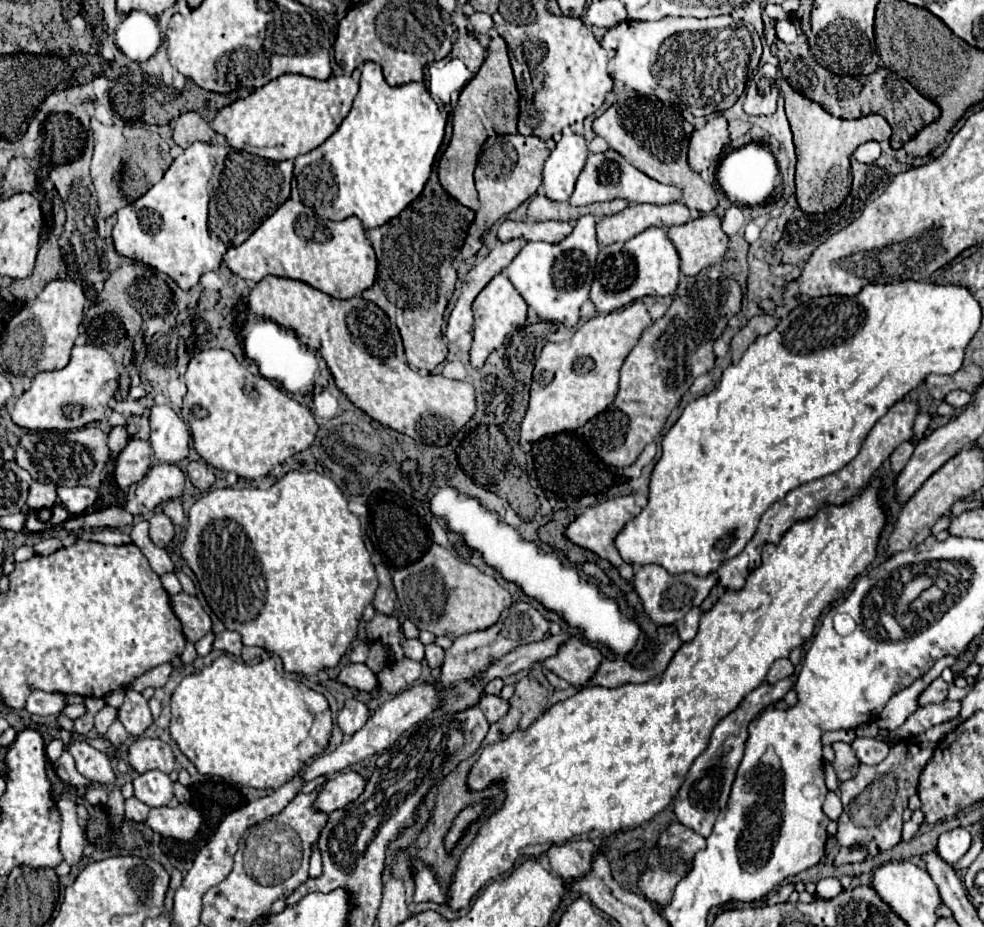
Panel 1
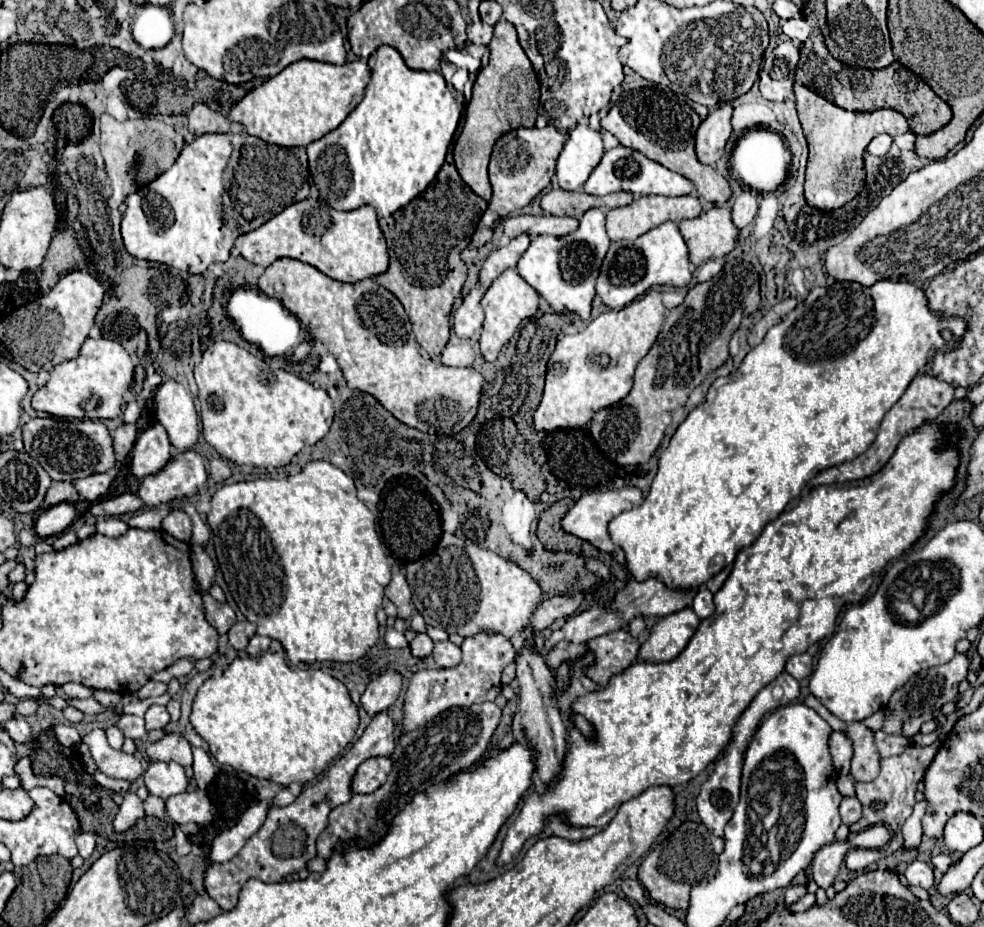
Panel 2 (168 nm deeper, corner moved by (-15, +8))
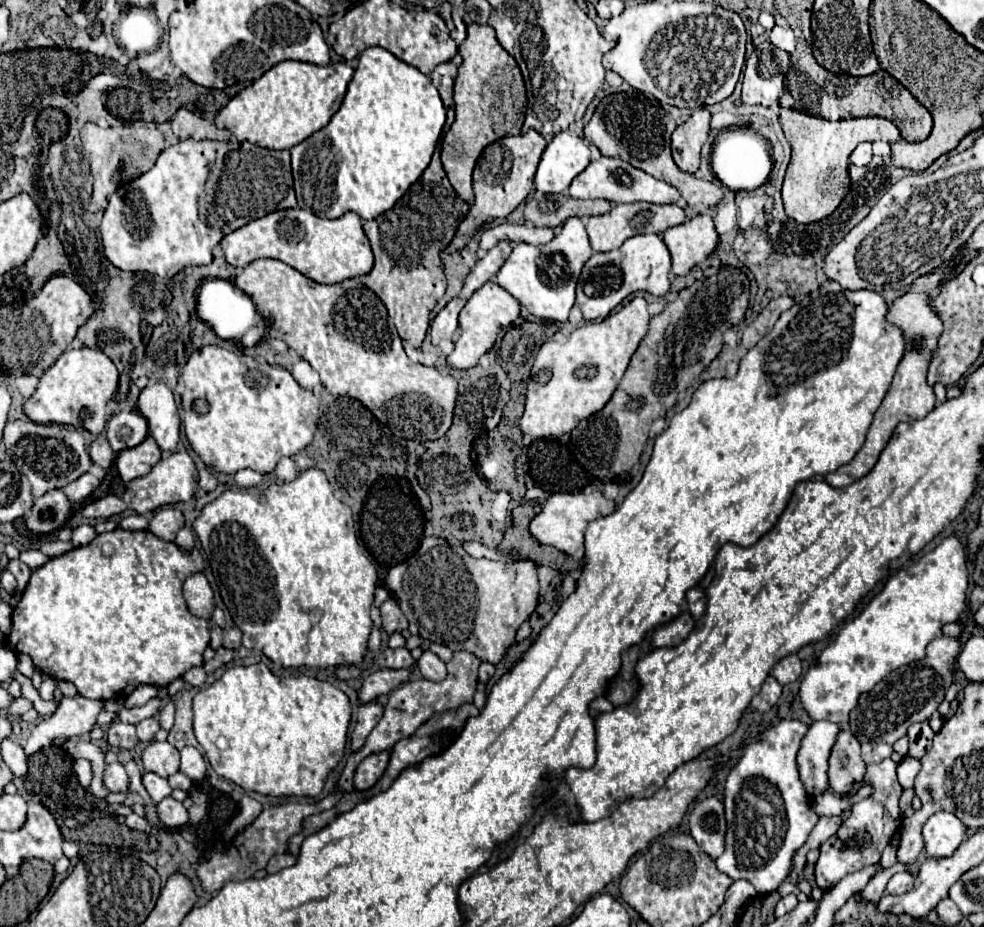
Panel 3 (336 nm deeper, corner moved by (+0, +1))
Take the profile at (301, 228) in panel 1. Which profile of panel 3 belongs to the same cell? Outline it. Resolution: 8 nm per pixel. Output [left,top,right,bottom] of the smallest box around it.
[221,207,373,285]

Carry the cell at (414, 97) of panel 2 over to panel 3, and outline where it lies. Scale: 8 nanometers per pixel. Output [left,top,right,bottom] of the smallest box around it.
[289,47,445,221]

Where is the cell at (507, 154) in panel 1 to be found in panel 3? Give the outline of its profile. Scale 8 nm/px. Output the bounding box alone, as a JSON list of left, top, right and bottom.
[445,129,547,253]

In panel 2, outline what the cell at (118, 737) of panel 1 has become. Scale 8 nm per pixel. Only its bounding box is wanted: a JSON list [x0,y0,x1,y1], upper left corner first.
[118,714,146,740]

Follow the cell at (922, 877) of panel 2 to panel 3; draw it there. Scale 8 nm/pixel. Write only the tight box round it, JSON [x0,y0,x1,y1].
[887,871,913,895]

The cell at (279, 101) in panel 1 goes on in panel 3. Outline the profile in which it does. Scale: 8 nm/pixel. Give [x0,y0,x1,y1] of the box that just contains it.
[215,61,353,149]

